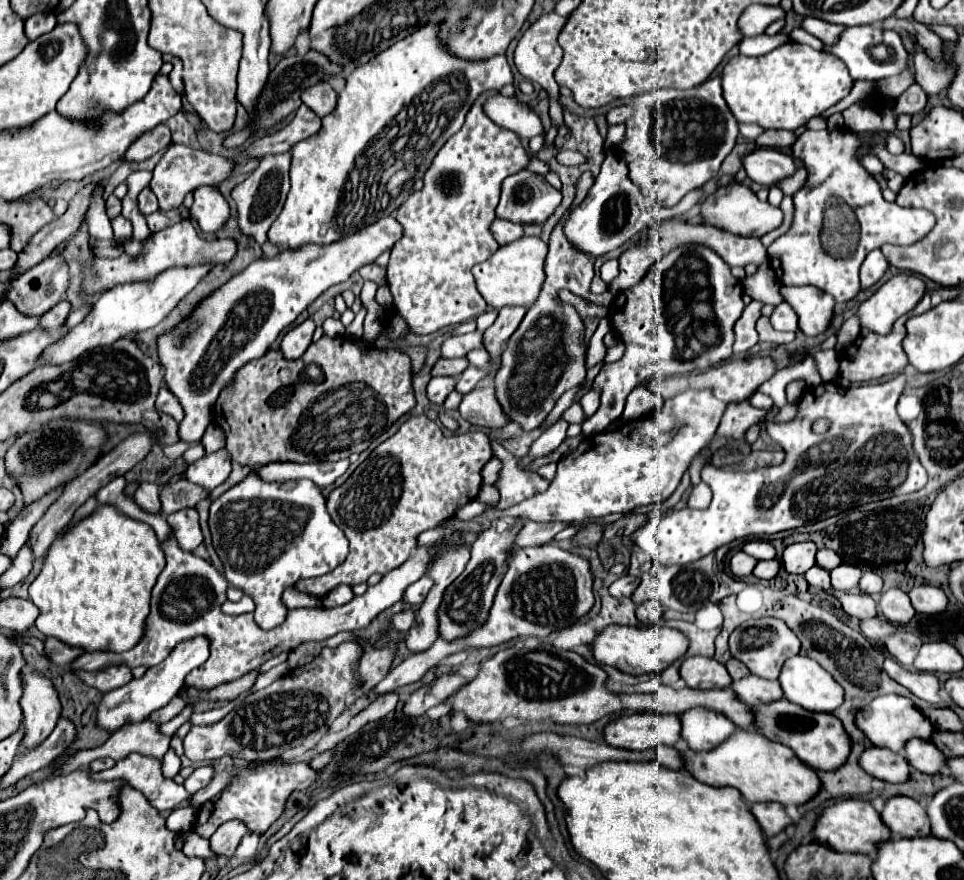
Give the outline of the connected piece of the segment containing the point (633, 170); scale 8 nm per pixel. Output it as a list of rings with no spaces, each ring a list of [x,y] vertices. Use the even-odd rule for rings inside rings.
[[[721,76],[709,78],[705,84],[691,90],[653,90],[641,96],[635,96],[633,116],[625,122],[625,142],[619,144],[619,158],[629,168],[629,178],[633,184],[645,186],[655,202],[661,206],[675,206],[687,192],[703,186],[707,180],[717,176],[717,170],[725,156],[733,150],[739,128],[735,116],[729,112],[729,106],[723,100]]]

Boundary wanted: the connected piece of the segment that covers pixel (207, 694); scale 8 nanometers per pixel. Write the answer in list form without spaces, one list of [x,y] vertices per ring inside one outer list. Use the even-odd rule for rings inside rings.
[[[257,670],[245,674],[243,678],[233,680],[229,684],[221,684],[213,690],[205,690],[205,692],[197,692],[193,688],[183,688],[183,690],[189,692],[189,702],[193,702],[193,700],[235,700],[241,692],[249,690],[255,684],[255,678],[257,678]]]

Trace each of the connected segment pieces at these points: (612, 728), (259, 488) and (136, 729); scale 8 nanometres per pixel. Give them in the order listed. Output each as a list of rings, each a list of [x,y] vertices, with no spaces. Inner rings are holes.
[[[629,714],[605,728],[605,742],[625,750],[673,746],[681,738],[681,720],[673,714]]]
[[[251,472],[243,482],[213,500],[209,528],[213,536],[213,548],[225,566],[227,582],[253,598],[255,622],[263,630],[283,624],[289,612],[281,600],[285,588],[293,586],[301,578],[315,578],[331,572],[347,558],[349,550],[347,538],[333,524],[325,508],[325,496],[321,488],[317,488],[311,480],[301,480],[301,488],[297,488],[297,482],[263,482],[255,472]]]
[[[145,720],[141,724],[129,724],[129,726],[121,728],[117,734],[113,734],[103,746],[99,746],[95,750],[85,750],[85,752],[79,752],[77,756],[73,756],[67,764],[63,764],[65,768],[61,770],[61,774],[69,772],[69,770],[85,768],[95,758],[111,756],[113,760],[123,760],[129,752],[139,752],[139,754],[155,756],[161,760],[165,756],[165,752],[169,750],[169,740],[171,740],[171,736],[161,734],[159,724],[153,720]]]

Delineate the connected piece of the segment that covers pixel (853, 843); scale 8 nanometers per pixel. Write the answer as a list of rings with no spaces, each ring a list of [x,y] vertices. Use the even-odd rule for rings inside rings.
[[[843,800],[831,806],[829,810],[823,812],[813,832],[819,844],[825,844],[835,852],[853,852],[853,854],[869,854],[869,856],[877,854],[877,844],[881,844],[881,840],[891,838],[891,832],[889,828],[885,828],[881,814],[871,806],[869,800]]]

